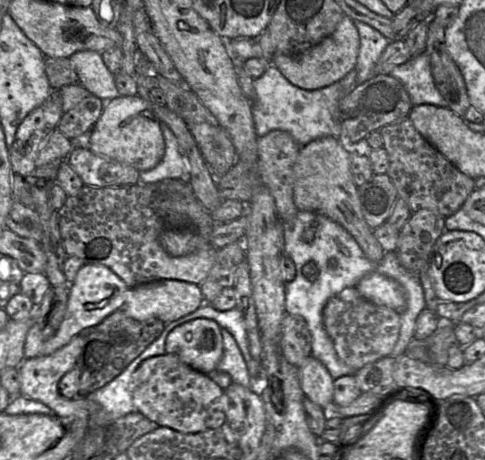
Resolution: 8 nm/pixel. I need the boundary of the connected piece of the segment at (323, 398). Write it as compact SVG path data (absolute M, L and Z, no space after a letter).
M310 356L299 368L299 378L304 396L325 408L333 403L333 378L327 368Z

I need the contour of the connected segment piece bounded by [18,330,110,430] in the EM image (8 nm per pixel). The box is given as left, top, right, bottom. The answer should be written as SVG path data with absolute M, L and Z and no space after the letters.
M88 330L82 331L73 337L67 345L50 355L24 359L18 367L21 383L20 394L45 404L52 409L55 416L61 420L88 418L89 429L107 430L110 426L110 417L100 404L87 397L67 399L64 398L58 390L60 379L76 366L77 359L84 345L84 336L87 332Z

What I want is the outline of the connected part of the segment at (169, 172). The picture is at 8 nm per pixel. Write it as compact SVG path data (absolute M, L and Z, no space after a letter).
M160 123L165 141L165 153L161 162L151 170L140 172L140 183L155 183L168 178L188 180L190 165L188 158L179 151L177 138L169 127Z

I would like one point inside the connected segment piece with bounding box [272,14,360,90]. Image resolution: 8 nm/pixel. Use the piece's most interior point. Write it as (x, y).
(327, 62)

